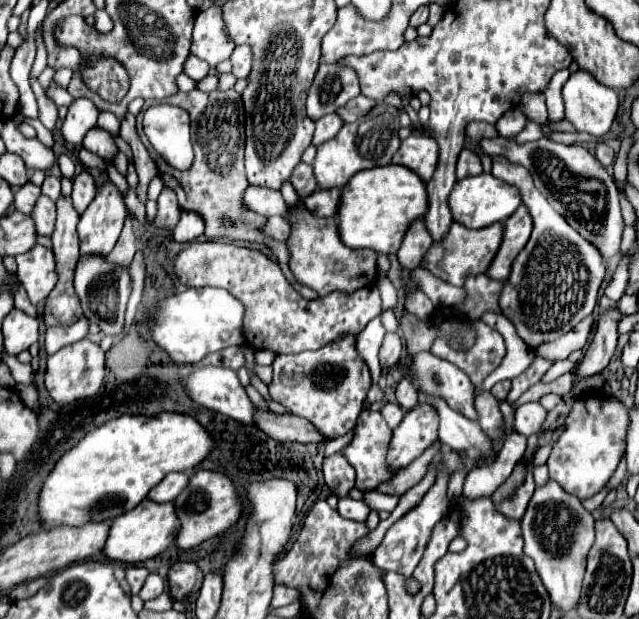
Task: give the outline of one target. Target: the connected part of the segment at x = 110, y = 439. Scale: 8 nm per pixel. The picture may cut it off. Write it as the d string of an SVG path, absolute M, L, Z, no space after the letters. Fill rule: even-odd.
M161 411L159 415L147 417L147 421L145 415L123 415L119 419L107 421L99 429L87 433L79 445L75 445L75 449L63 453L59 463L53 467L39 493L39 517L47 527L85 525L87 521L115 519L137 507L167 473L191 471L197 467L211 455L213 447L215 443L211 433L199 421L195 421L195 417L175 411Z

